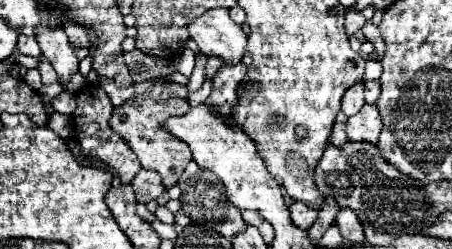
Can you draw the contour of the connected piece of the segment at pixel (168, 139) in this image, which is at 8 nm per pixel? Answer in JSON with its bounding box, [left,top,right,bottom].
[110,85,190,187]

